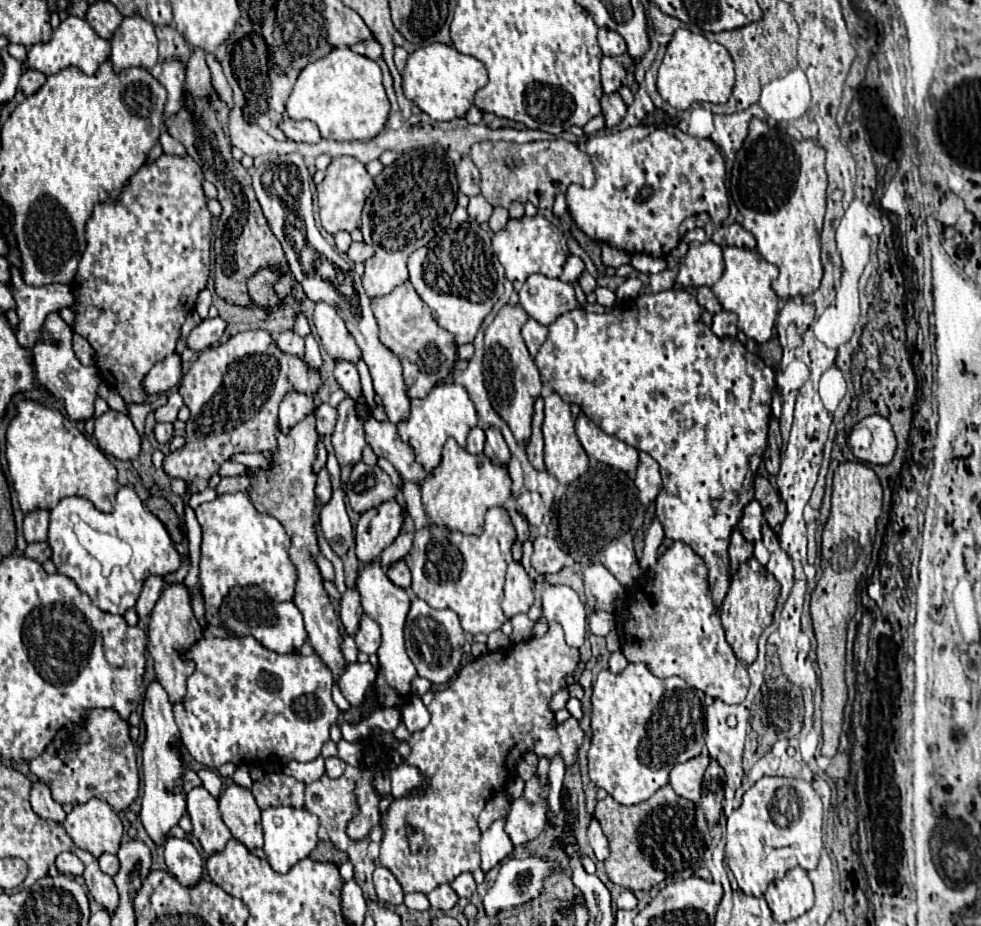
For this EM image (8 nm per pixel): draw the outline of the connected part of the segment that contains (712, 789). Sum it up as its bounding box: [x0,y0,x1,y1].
[700,760,724,826]

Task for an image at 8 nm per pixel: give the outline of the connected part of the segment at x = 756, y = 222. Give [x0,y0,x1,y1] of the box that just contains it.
[730,118,826,300]

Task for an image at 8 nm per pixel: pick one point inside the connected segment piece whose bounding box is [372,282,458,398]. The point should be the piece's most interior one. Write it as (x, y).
(428, 354)

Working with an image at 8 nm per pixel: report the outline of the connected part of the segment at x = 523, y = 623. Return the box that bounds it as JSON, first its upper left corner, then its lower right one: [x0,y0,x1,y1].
[509,614,533,643]

